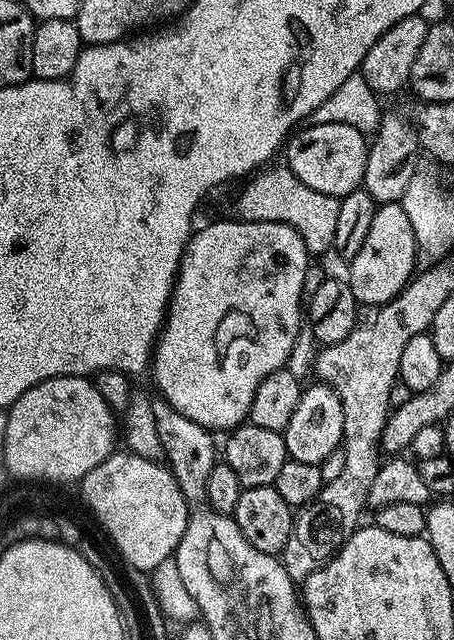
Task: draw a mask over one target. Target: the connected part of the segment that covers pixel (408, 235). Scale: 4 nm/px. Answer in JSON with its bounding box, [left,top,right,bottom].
[346,203,418,307]

